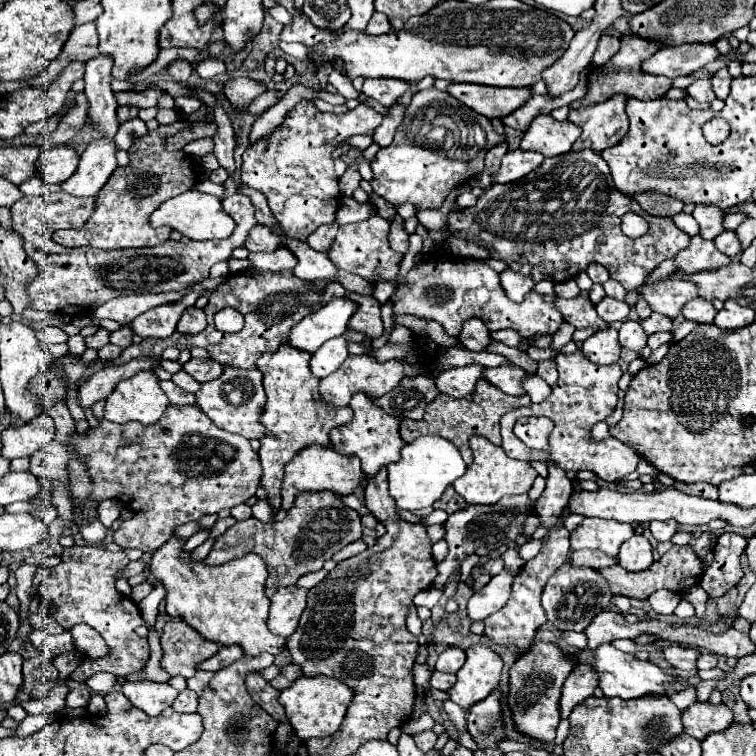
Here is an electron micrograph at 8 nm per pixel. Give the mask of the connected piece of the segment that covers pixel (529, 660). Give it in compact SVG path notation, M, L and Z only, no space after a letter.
M535 641L533 647L515 661L509 669L509 709L515 729L529 739L537 739L541 743L553 743L555 729L559 725L559 695L567 675L573 671L573 661L567 659L565 651L561 651L553 643Z

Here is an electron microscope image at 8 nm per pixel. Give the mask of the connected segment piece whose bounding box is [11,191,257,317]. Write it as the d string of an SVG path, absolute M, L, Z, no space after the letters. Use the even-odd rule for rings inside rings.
M65 191L47 193L41 197L21 197L13 207L13 231L23 239L27 257L37 265L37 275L29 281L29 297L33 307L39 311L51 311L67 317L87 317L99 305L135 293L165 293L181 291L209 277L209 269L231 257L235 247L241 247L247 239L249 229L257 225L255 207L243 193L233 193L223 199L223 209L237 223L233 235L221 241L165 241L155 247L143 249L67 249L57 245L51 235L57 229L81 227L95 211L93 197L73 197Z

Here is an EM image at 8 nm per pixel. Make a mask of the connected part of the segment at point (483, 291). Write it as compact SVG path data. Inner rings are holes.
M427 257L421 267L413 267L407 273L405 281L391 295L391 299L395 315L411 313L421 319L433 319L445 329L447 335L453 337L459 337L461 325L471 317L479 317L481 321L485 321L491 333L501 329L515 329L525 339L537 333L553 335L563 323L561 313L553 307L553 301L549 297L541 297L531 291L521 303L513 303L501 289L497 271L481 263L467 265L453 257Z

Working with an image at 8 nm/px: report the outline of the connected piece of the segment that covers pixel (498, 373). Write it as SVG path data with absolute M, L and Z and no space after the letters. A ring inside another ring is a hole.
M501 365L495 369L485 369L485 379L491 381L495 387L499 387L501 391L509 393L509 395L519 395L525 393L523 389L523 379L529 377L529 373L517 365Z

